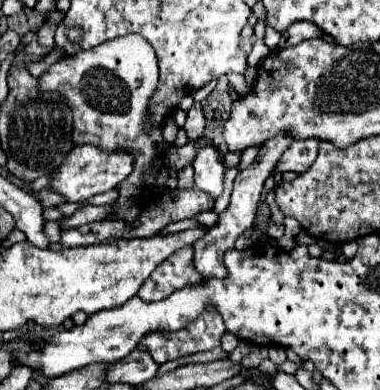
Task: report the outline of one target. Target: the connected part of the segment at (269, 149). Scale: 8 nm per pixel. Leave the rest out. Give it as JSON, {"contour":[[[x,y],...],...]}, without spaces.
{"contour":[[[285,133],[285,135],[275,135],[275,139],[269,139],[269,141],[261,147],[261,151],[259,151],[257,159],[253,161],[253,165],[247,167],[247,169],[243,169],[243,171],[239,171],[239,175],[237,175],[237,179],[235,179],[233,193],[231,193],[231,203],[229,203],[229,207],[219,215],[217,225],[213,225],[213,227],[209,229],[209,233],[207,233],[203,239],[199,239],[199,243],[193,245],[193,267],[195,267],[205,279],[209,279],[209,277],[225,277],[225,275],[227,275],[227,269],[225,269],[225,265],[223,265],[223,255],[225,255],[227,251],[235,249],[235,241],[237,241],[247,229],[251,229],[253,219],[255,219],[255,213],[257,213],[257,203],[259,203],[261,191],[263,191],[263,187],[265,187],[265,179],[275,171],[277,159],[279,159],[279,157],[283,155],[283,151],[291,145],[291,141],[293,141],[291,135],[287,135],[287,133]]]}

